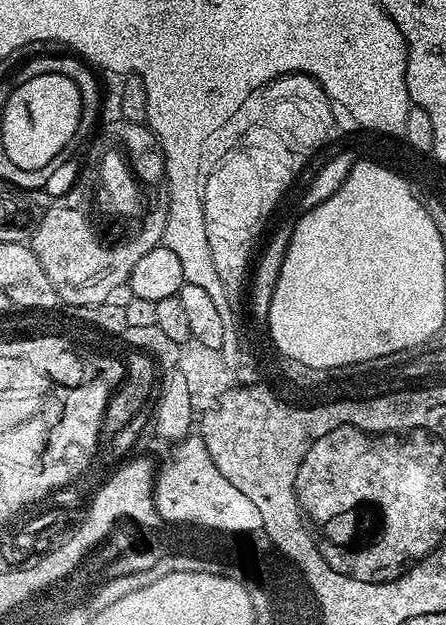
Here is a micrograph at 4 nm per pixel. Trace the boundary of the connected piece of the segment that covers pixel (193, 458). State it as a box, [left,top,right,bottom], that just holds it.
[154,443,260,532]

